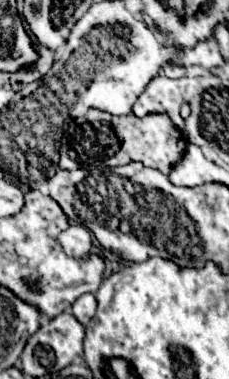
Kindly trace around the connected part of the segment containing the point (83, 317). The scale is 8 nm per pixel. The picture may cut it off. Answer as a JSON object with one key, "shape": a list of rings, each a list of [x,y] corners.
{"shape":[[[82,295],[74,305],[72,305],[72,313],[74,317],[82,323],[82,325],[88,325],[88,321],[94,317],[96,313],[96,299],[94,295]]]}

